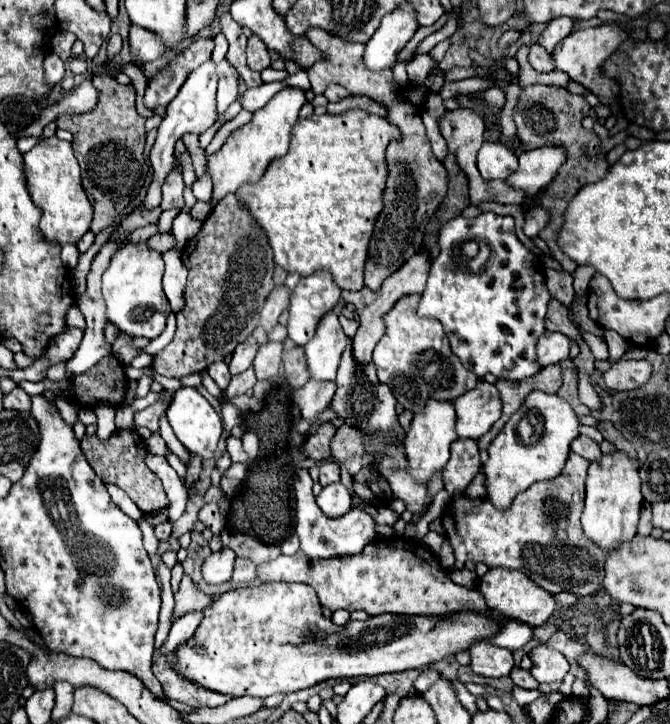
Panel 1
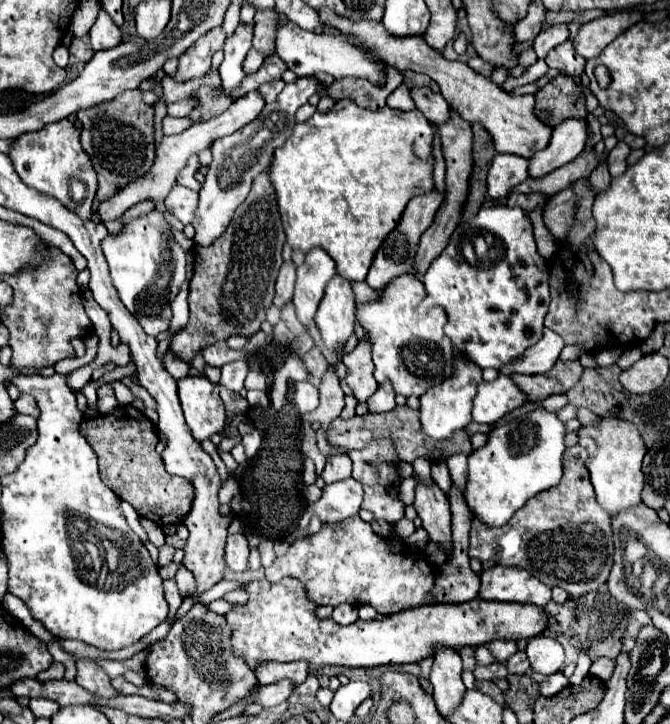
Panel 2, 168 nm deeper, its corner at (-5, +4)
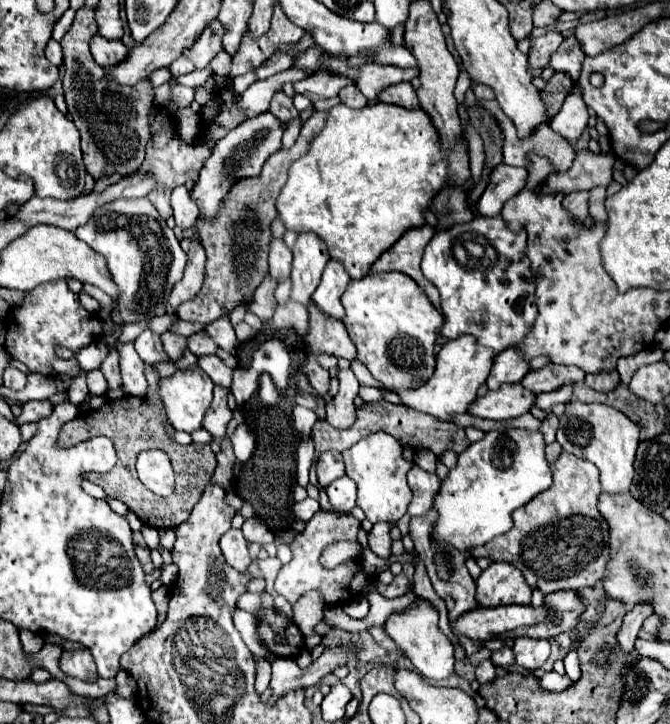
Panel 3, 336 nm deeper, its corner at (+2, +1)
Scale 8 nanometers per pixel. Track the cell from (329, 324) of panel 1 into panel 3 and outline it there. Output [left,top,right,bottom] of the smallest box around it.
[313,259,351,319]

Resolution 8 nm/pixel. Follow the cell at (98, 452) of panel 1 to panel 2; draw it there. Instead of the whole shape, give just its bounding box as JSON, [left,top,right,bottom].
[80,404,192,526]

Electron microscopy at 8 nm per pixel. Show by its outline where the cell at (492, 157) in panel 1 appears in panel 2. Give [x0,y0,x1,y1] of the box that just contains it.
[488,154,528,200]

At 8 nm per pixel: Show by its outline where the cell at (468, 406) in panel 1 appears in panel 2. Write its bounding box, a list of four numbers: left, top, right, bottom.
[472,374,524,424]

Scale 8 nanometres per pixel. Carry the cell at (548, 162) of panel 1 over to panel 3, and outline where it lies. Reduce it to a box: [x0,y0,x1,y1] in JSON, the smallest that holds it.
[551,83,587,141]

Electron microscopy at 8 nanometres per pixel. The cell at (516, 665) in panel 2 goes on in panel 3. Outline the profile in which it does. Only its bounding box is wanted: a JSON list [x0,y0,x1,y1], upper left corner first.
[491,647,515,667]

